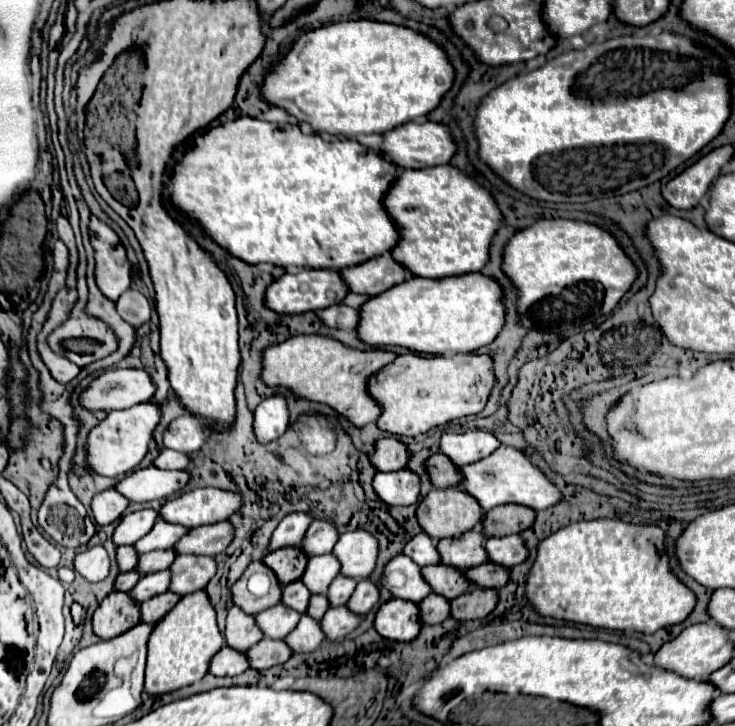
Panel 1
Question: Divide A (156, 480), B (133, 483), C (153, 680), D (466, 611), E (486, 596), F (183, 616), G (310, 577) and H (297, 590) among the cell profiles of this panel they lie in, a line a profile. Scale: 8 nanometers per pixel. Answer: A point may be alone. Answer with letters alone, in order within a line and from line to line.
A B
C F
D E
G
H

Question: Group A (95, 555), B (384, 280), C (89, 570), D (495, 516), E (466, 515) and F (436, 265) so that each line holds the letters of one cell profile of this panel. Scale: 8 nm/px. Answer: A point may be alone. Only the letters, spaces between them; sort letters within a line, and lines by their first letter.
A C
B
D
E
F

